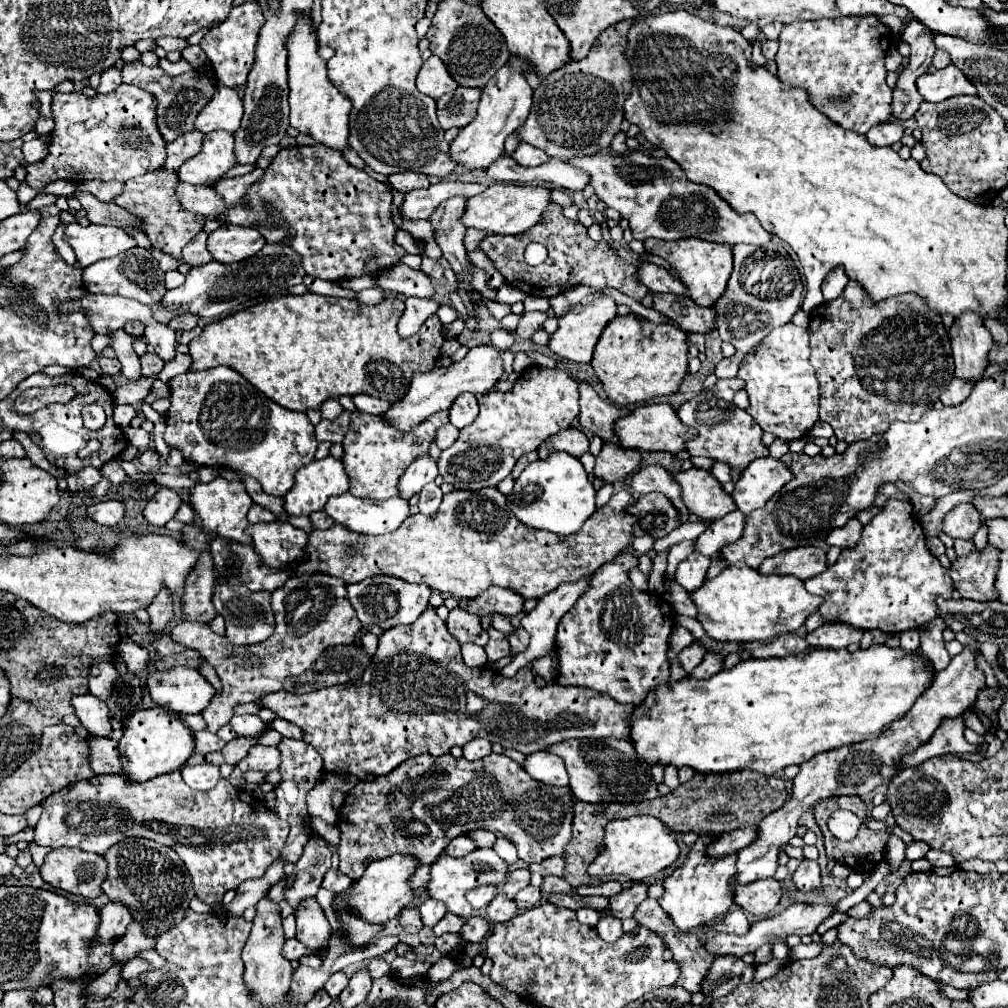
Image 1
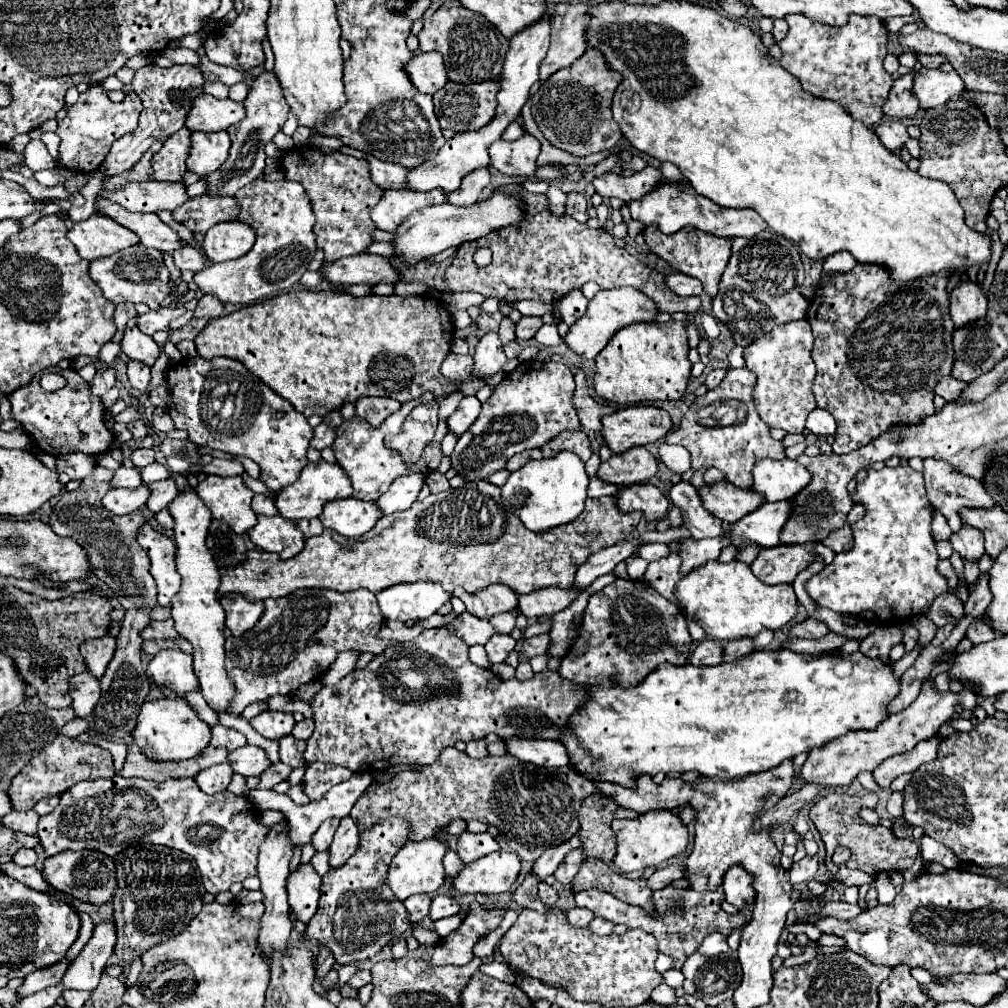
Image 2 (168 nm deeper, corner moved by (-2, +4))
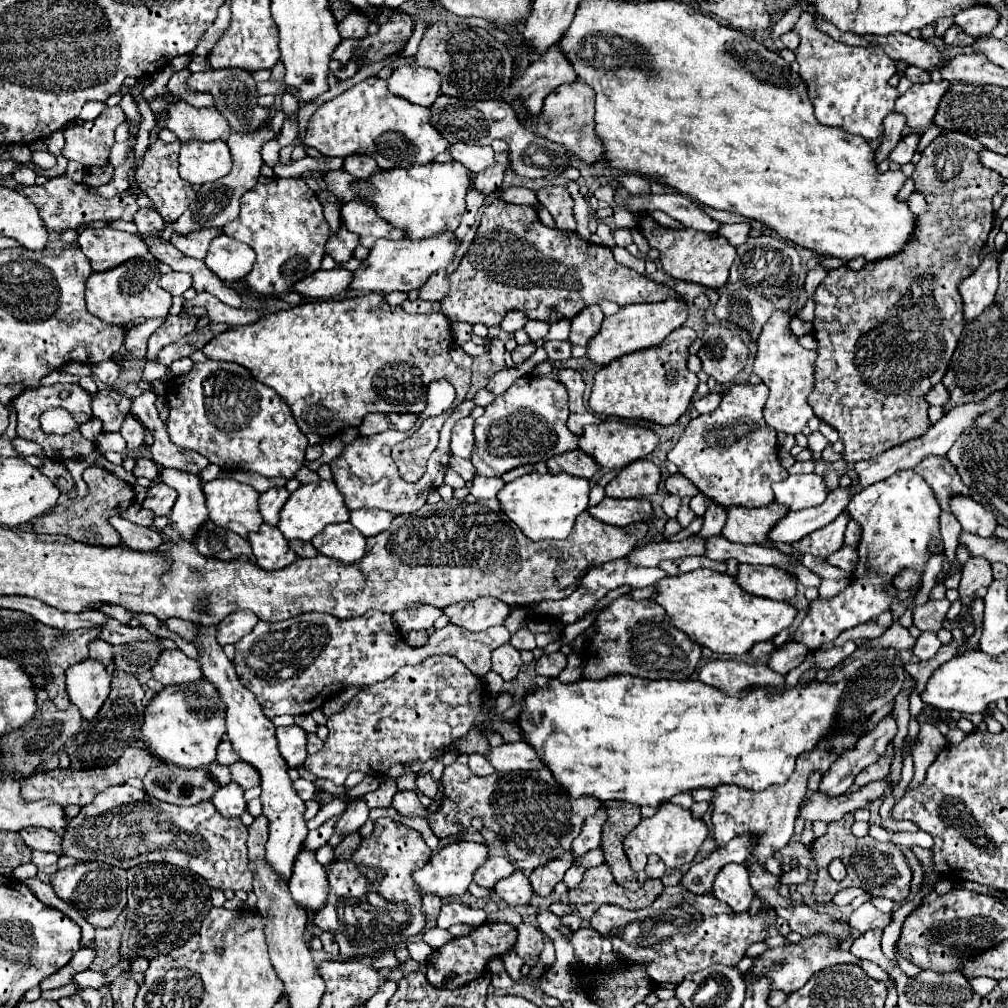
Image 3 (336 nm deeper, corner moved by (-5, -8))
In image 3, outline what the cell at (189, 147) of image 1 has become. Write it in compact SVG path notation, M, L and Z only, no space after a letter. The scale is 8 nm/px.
M157 139L155 143L149 145L149 149L145 151L145 155L139 159L137 167L135 167L135 181L137 187L141 189L143 195L147 195L153 203L153 207L157 209L157 213L167 221L173 223L187 207L189 203L195 199L195 191L191 187L191 183L183 181L177 173L177 153L179 153L179 141L175 143L163 143L161 139Z

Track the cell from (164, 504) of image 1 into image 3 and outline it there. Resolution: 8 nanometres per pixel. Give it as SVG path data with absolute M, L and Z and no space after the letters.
M157 481L155 485L151 485L147 489L147 497L145 501L141 503L145 509L153 511L155 515L169 515L173 505L175 505L175 499L177 499L177 491L161 481Z

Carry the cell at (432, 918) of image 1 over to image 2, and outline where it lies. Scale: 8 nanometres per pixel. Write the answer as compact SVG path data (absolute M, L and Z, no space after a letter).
M440 893L432 899L432 905L430 905L430 919L432 921L438 921L442 917L450 917L454 913L460 911L460 905L458 901L452 897L452 895L446 895L446 893Z

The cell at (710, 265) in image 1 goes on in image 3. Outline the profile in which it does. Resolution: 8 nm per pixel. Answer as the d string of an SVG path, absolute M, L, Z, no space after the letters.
M645 211L637 215L637 227L647 239L647 243L659 249L661 267L669 277L691 281L691 283L701 283L705 287L715 287L715 289L727 283L729 267L735 259L735 247L723 235L707 235L701 231L693 231L693 229L667 229L667 227L661 227Z

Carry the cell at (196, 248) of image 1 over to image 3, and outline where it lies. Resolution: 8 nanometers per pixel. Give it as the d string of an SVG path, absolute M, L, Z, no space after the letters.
M171 271L167 275L159 275L159 287L171 295L183 295L191 287L191 277L187 273Z

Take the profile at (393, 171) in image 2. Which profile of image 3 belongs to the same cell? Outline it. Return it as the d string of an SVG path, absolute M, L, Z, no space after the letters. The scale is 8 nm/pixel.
M347 155L343 161L343 169L351 173L355 179L371 177L375 171L379 171L379 165L369 155Z

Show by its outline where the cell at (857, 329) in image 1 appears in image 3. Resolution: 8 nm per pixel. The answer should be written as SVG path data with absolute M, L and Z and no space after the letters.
M953 131L939 135L923 151L921 161L911 175L915 191L925 195L927 211L917 215L913 235L901 253L869 261L859 271L851 271L845 265L831 269L819 283L817 293L813 293L813 337L819 347L815 383L807 403L821 421L839 433L839 439L845 443L843 459L849 463L875 457L889 447L921 437L931 427L927 417L929 403L923 401L923 395L941 381L957 347L957 339L965 325L963 301L957 285L981 263L977 253L987 243L993 227L991 197L1003 189L1003 179L977 163L981 151L983 145L965 133Z

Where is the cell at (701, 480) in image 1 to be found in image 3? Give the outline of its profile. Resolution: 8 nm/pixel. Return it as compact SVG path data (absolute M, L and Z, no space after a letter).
M769 503L757 509L745 507L729 507L727 509L727 523L721 535L733 543L743 545L761 545L769 541L769 531L785 517L789 509L779 503Z

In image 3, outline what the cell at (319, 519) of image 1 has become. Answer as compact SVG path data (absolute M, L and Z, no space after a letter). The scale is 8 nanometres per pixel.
M291 541L289 547L295 551L297 557L315 557L317 551L313 549L311 543L303 543L303 541Z

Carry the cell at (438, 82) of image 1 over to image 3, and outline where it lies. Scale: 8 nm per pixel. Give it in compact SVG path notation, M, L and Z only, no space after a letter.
M407 65L391 73L391 77L387 79L387 87L389 87L389 93L403 97L409 103L429 107L439 95L441 79L433 69Z

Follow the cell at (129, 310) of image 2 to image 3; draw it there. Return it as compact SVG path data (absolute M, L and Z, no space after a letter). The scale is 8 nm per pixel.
M113 360L91 365L91 371L93 375L108 386L112 386L119 377L119 366Z

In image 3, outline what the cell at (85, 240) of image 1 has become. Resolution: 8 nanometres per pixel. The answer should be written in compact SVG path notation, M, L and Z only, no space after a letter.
M111 227L85 229L79 235L77 243L89 259L93 271L107 271L133 257L149 253L147 243L139 235L117 231Z

